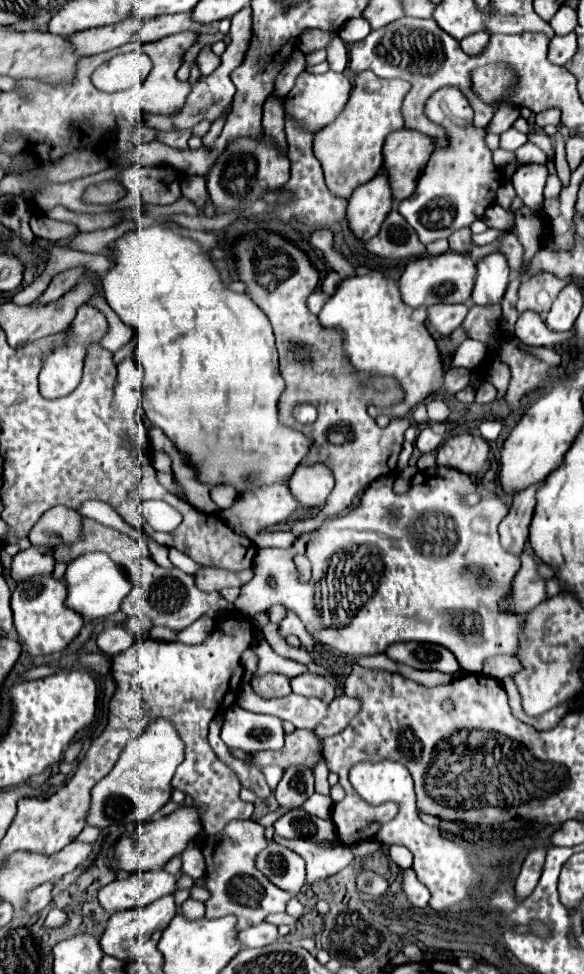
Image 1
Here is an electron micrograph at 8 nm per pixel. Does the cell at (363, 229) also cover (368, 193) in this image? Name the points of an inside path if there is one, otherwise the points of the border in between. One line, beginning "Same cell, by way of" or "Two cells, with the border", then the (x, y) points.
Same cell, by way of (368, 211)

